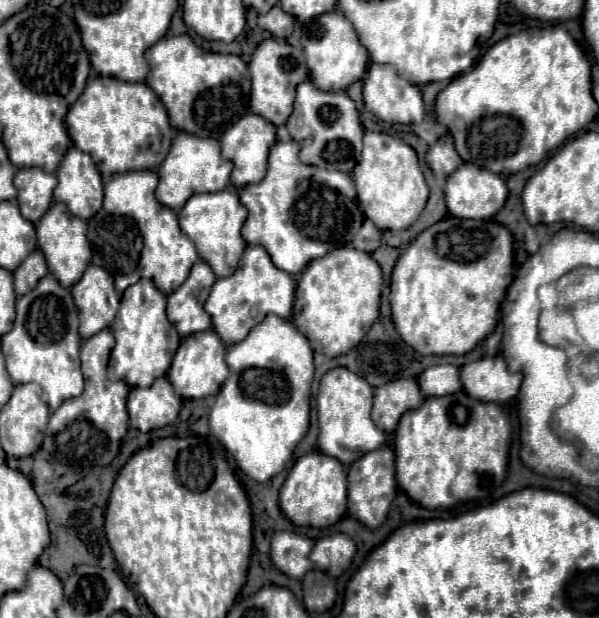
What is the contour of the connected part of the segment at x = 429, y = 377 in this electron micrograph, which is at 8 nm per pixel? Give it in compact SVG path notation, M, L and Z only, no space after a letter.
M453 364L429 366L427 370L421 372L417 382L421 392L425 392L425 396L447 396L451 392L461 390L459 368Z

